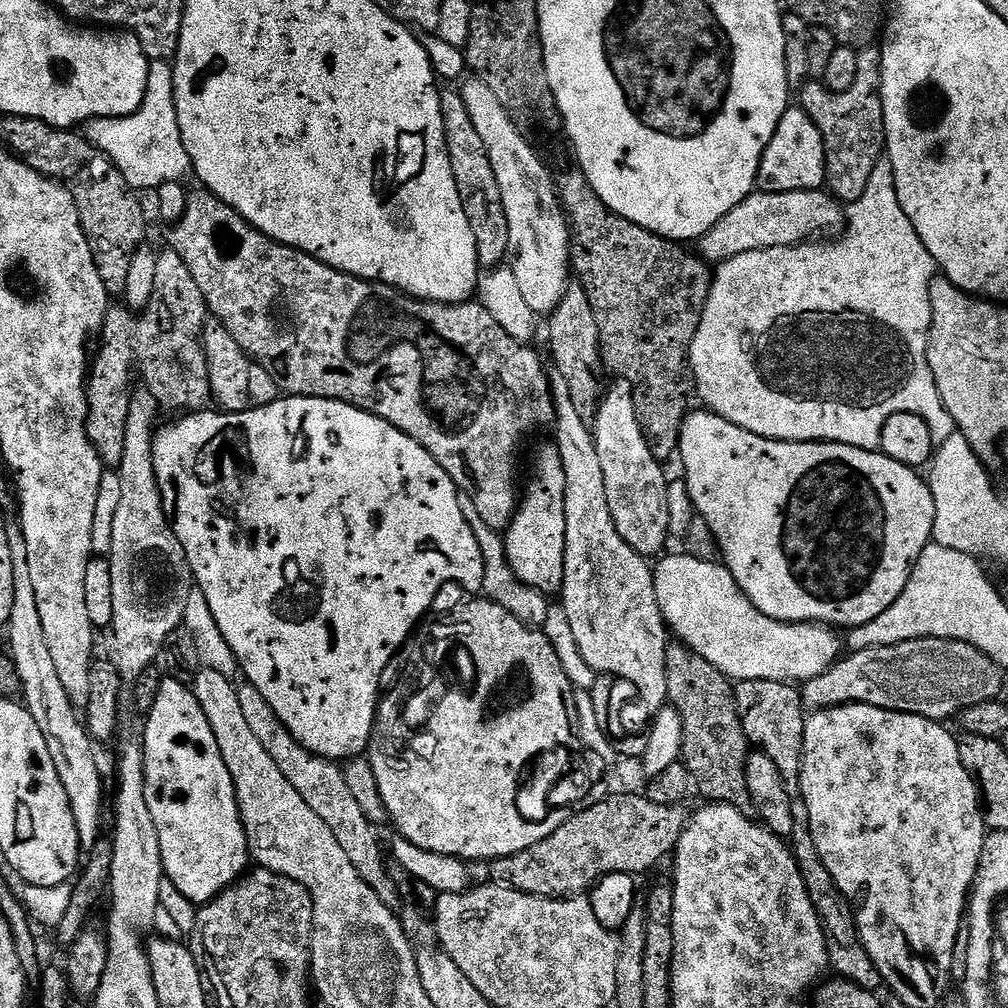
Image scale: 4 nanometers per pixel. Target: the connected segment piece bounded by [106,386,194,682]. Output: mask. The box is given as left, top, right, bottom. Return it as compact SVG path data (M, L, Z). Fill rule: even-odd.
M145 386L135 387L129 400L126 424L125 449L118 473L122 484L122 498L119 499L118 512L114 516L110 552L106 559L110 566L110 590L112 591L112 623L110 633L116 639L114 663L126 682L136 680L148 667L157 663L170 634L184 623L186 598L194 590L194 581L186 550L172 529L172 521L164 510L162 494L158 490L158 478L154 474L154 442L156 441L156 420L160 416L159 404L152 392Z

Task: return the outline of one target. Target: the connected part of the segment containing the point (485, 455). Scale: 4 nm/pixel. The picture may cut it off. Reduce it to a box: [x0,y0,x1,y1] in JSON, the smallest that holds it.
[168,190,556,533]

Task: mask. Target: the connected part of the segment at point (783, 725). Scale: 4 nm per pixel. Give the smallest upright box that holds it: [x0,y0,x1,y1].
[735,680,882,989]

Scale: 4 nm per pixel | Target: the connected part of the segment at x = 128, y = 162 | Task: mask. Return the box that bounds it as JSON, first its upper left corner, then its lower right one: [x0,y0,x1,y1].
[82,60,193,190]

